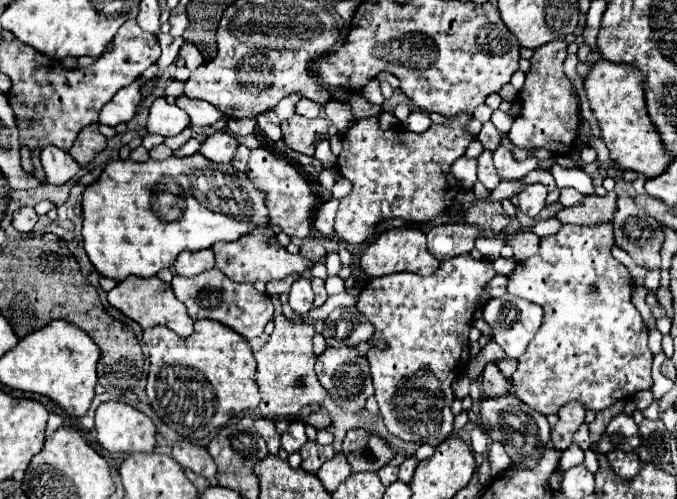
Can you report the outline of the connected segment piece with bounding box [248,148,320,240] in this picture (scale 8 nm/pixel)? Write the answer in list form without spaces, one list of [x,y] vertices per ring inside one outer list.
[[[258,148],[258,150],[252,150],[250,154],[248,178],[252,178],[252,184],[258,190],[264,190],[272,224],[276,224],[282,232],[286,232],[292,238],[304,240],[310,236],[312,222],[314,222],[312,214],[316,214],[316,208],[320,206],[320,198],[318,194],[314,194],[310,182],[300,174],[300,170],[294,164],[276,156],[268,148]]]

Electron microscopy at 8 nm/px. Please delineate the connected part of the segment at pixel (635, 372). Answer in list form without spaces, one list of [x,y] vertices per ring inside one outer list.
[[[600,222],[600,224],[592,224],[592,226],[578,226],[578,224],[564,224],[556,234],[552,236],[544,236],[540,242],[540,250],[524,260],[518,262],[514,272],[508,276],[508,292],[514,296],[520,296],[528,302],[534,302],[538,306],[544,308],[544,318],[542,318],[542,326],[538,328],[534,340],[528,344],[526,352],[518,358],[518,370],[514,372],[514,394],[526,402],[530,408],[542,412],[542,414],[558,414],[560,406],[578,400],[582,402],[588,410],[604,410],[608,406],[612,406],[616,400],[620,398],[632,398],[632,394],[652,388],[652,376],[650,376],[650,368],[652,368],[652,354],[648,350],[648,330],[644,326],[644,320],[640,316],[640,312],[636,310],[636,306],[632,304],[632,292],[634,292],[634,280],[628,272],[628,268],[624,264],[620,264],[614,256],[612,256],[612,246],[614,246],[614,238],[612,238],[612,222]]]

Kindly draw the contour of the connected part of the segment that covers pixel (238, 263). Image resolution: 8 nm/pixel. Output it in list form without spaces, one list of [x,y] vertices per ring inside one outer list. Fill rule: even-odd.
[[[262,226],[252,230],[252,234],[238,238],[236,242],[222,242],[222,244],[214,244],[212,246],[214,256],[216,256],[216,268],[222,270],[224,274],[228,274],[228,278],[232,278],[234,282],[248,282],[248,284],[256,284],[256,282],[270,282],[270,280],[280,280],[286,278],[288,274],[302,274],[306,270],[312,270],[314,262],[302,258],[300,254],[290,254],[286,252],[284,246],[280,246],[280,242],[276,240],[276,232],[270,226]]]

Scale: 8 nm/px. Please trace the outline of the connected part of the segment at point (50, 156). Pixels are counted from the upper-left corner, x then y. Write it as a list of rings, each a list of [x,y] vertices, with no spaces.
[[[48,146],[42,150],[42,166],[50,184],[64,184],[80,170],[80,164],[68,152],[56,146]]]

